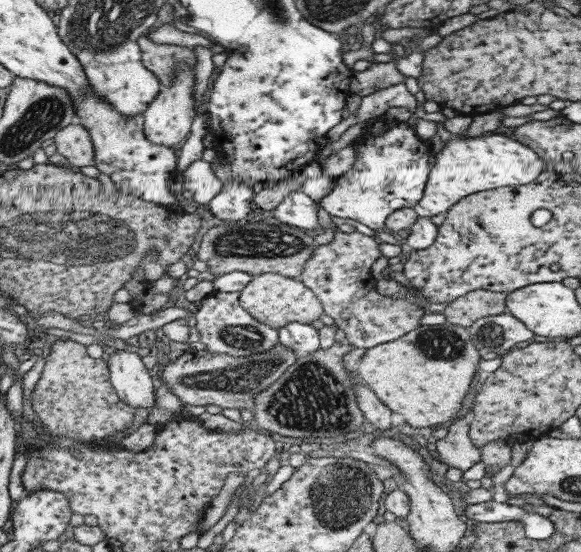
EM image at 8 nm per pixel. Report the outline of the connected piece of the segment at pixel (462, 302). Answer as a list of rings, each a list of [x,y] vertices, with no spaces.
[[[483,289],[472,290],[450,302],[443,313],[447,322],[468,328],[480,318],[507,312],[507,295]]]

